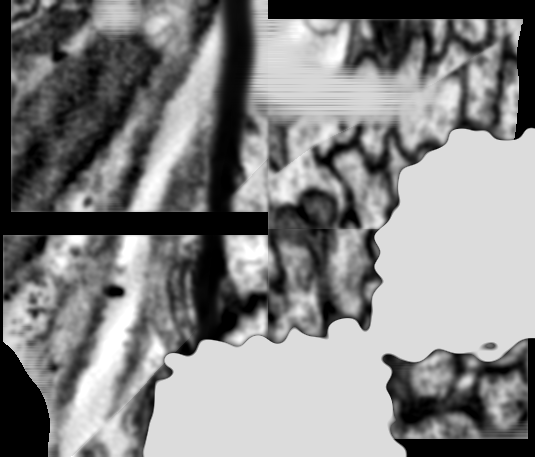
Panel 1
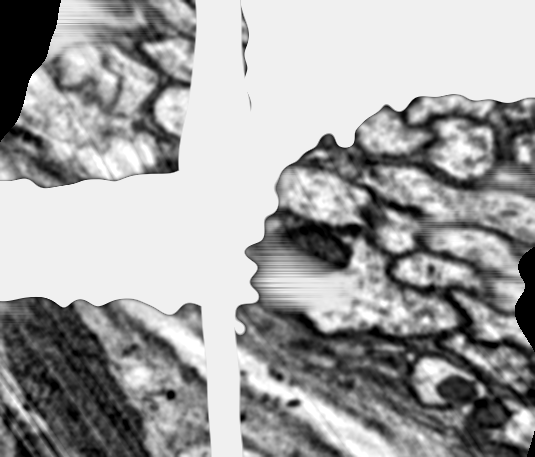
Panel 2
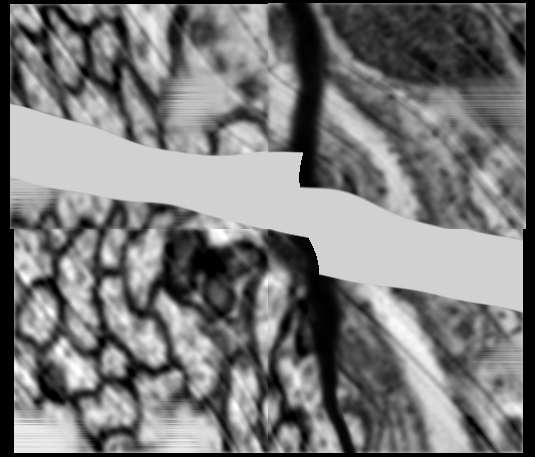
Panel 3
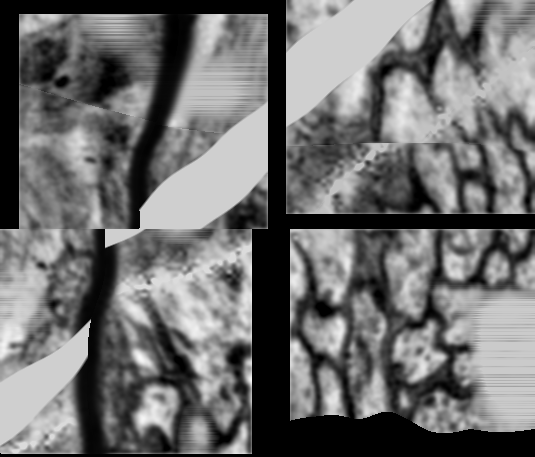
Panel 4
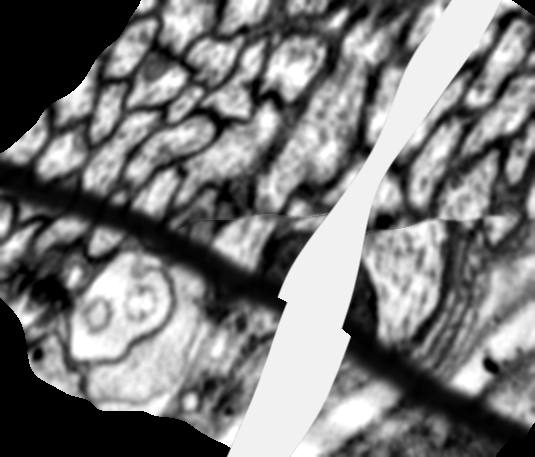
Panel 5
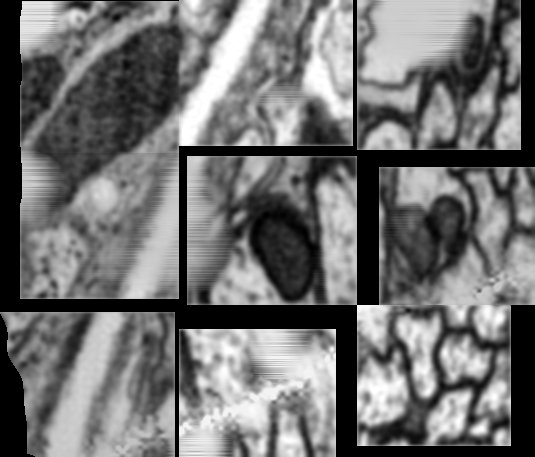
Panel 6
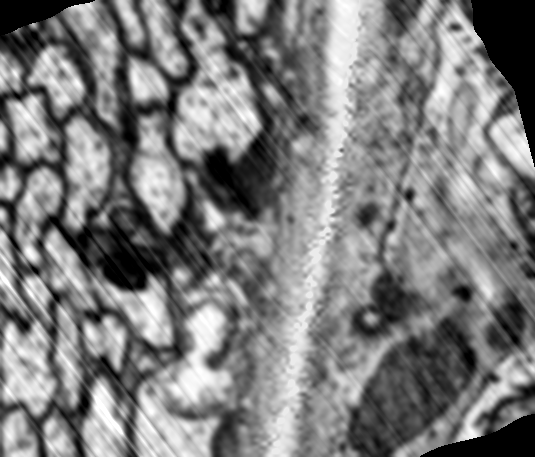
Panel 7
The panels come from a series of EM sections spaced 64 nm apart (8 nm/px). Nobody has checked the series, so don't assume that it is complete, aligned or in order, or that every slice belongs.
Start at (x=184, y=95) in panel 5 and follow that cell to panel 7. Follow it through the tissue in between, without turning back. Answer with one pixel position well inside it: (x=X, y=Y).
(x=8, y=181)

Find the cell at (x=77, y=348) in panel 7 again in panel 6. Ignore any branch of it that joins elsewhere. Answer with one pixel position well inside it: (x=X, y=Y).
(x=480, y=107)

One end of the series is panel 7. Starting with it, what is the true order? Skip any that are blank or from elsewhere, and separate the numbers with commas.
7, 4, 3, 2, 6, 1, 5

